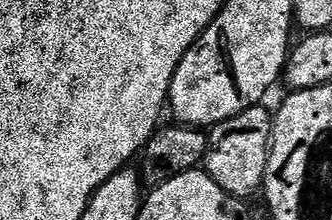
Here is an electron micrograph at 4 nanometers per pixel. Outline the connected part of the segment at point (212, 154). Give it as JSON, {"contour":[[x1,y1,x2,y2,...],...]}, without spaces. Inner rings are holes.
{"contour":[[259,105,244,109,244,113,218,123,208,131,204,170,212,177,212,181,216,181,216,185,220,185,220,189,224,189,224,193,243,201,249,200,249,195,254,195,257,191,259,194,266,182,274,121,271,112,266,112,264,108]]}

